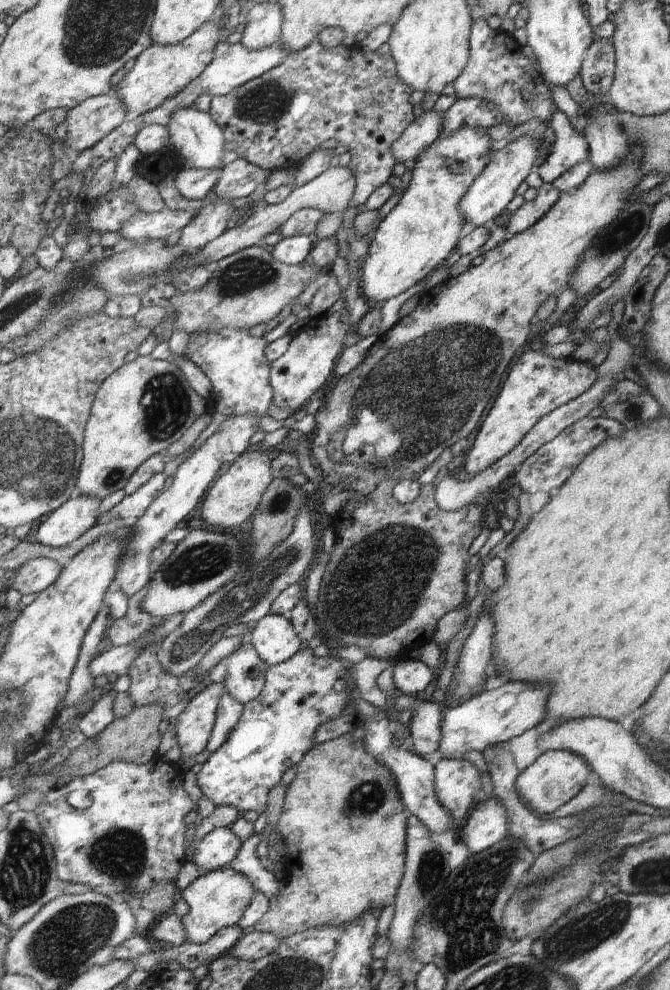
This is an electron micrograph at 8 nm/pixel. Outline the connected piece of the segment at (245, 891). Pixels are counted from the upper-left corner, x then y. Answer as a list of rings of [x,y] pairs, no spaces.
[[[225,867],[201,875],[191,886],[180,890],[180,897],[188,904],[190,911],[183,917],[184,927],[188,930],[188,940],[198,945],[205,944],[221,929],[235,926],[244,917],[248,906],[259,891],[252,880],[233,867]]]

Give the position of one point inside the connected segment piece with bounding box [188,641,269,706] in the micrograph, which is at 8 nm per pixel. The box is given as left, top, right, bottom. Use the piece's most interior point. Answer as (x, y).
(242, 672)

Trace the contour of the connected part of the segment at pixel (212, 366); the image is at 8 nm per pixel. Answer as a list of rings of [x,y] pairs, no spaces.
[[[225,327],[214,331],[197,331],[189,339],[184,356],[200,368],[204,379],[209,379],[213,389],[214,406],[225,416],[249,413],[260,414],[260,429],[275,432],[285,426],[285,420],[278,421],[269,417],[267,410],[274,400],[272,387],[272,365],[266,357],[268,343],[263,337],[253,337],[249,329]]]

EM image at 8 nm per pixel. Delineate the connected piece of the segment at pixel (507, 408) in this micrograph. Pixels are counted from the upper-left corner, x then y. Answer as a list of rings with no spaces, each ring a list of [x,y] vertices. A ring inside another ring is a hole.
[[[532,344],[514,363],[505,386],[502,386],[500,397],[497,398],[497,404],[488,412],[467,459],[462,462],[466,472],[475,475],[488,469],[517,448],[544,416],[579,398],[599,380],[599,372],[589,362],[568,357],[553,358],[542,352],[542,347],[545,344]]]

